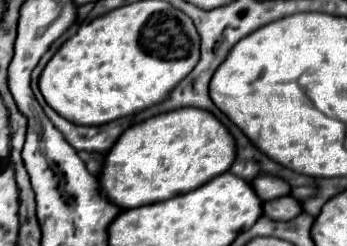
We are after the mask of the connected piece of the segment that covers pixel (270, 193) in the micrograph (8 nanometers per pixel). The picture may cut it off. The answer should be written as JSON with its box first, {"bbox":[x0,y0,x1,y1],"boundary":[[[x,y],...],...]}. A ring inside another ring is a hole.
{"bbox":[252,175,290,201],"boundary":[[[258,175],[256,179],[252,179],[252,189],[262,201],[270,201],[290,193],[290,185],[274,175]]]}

